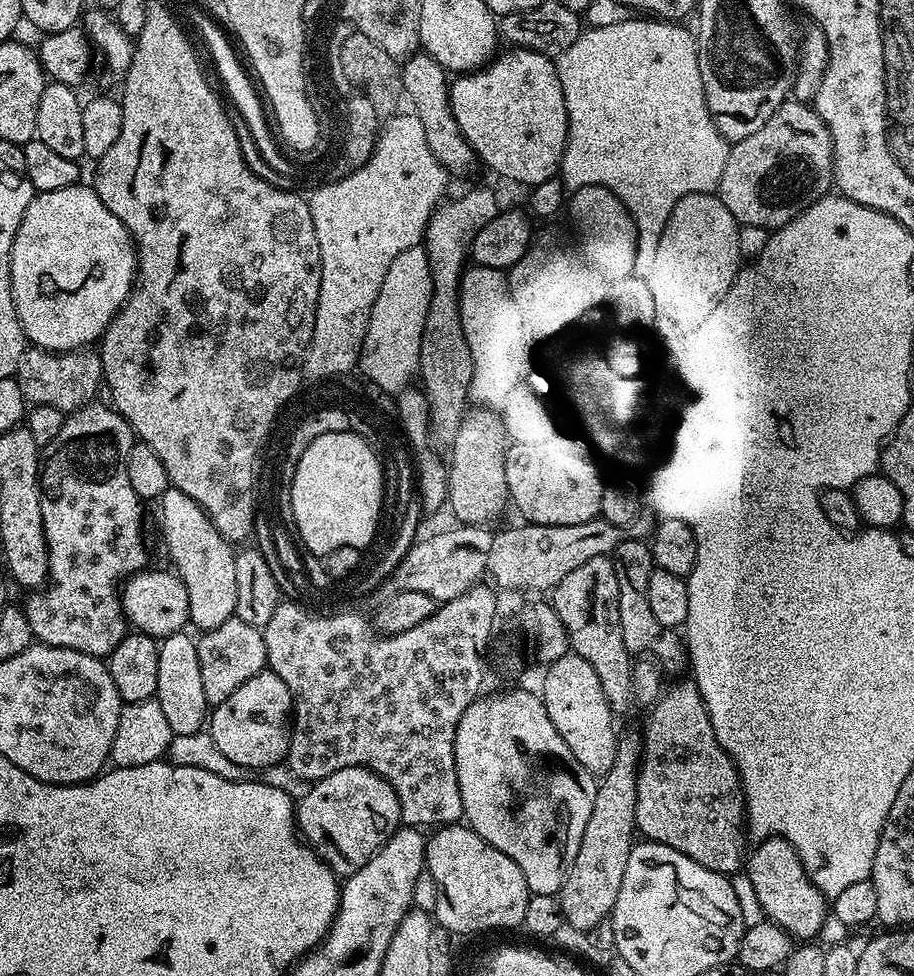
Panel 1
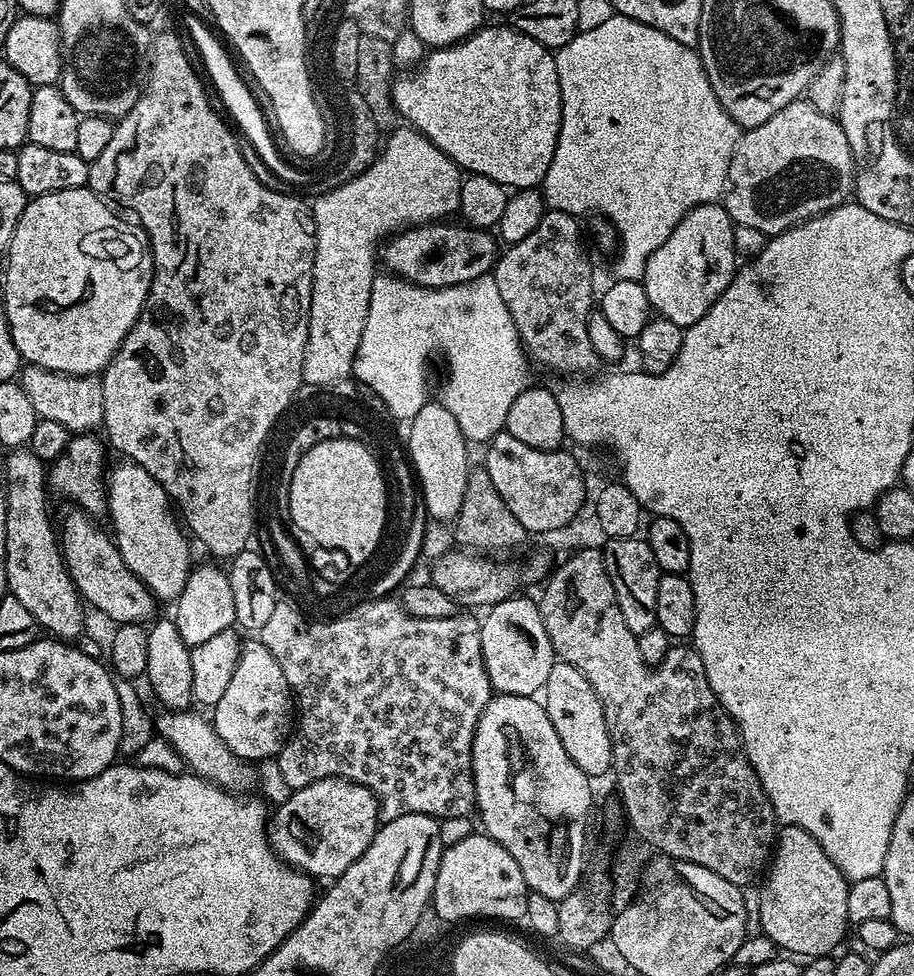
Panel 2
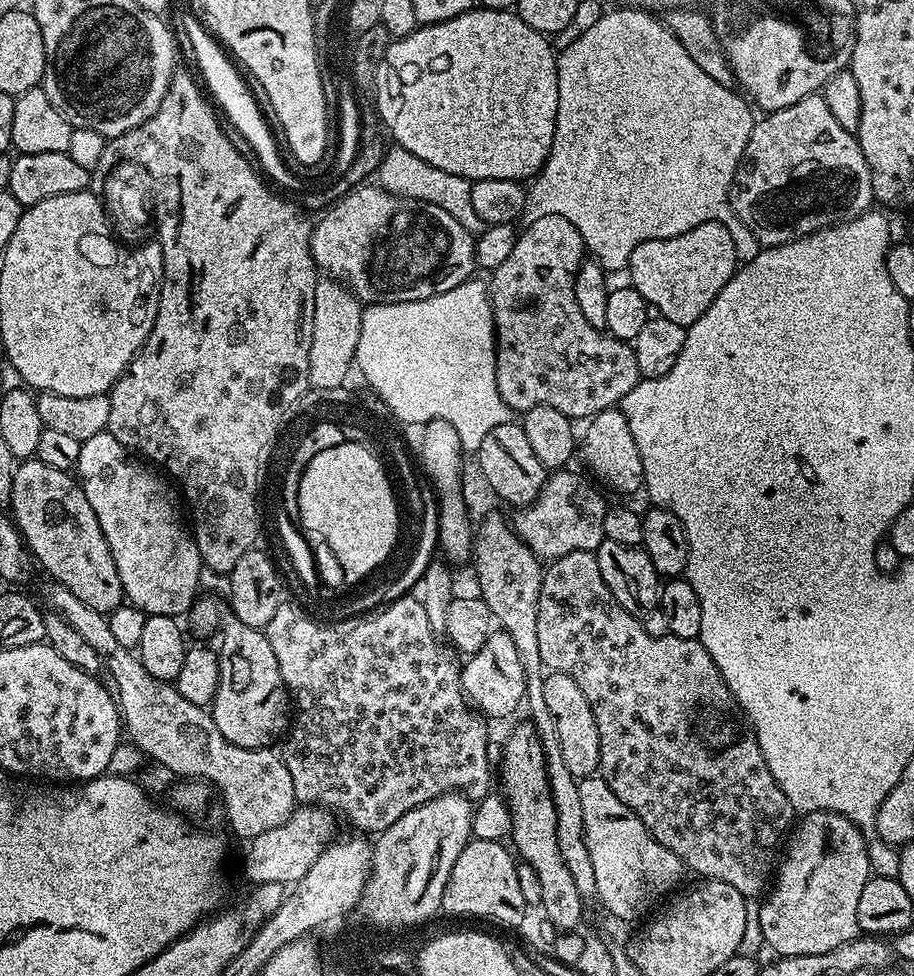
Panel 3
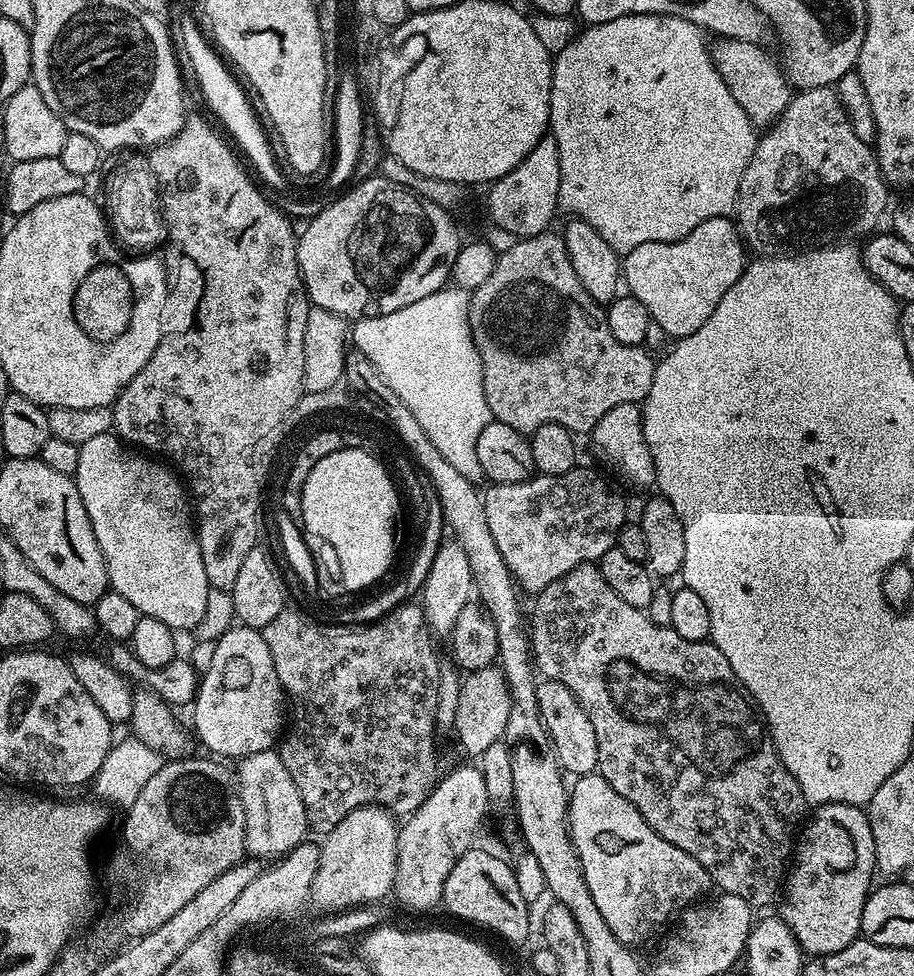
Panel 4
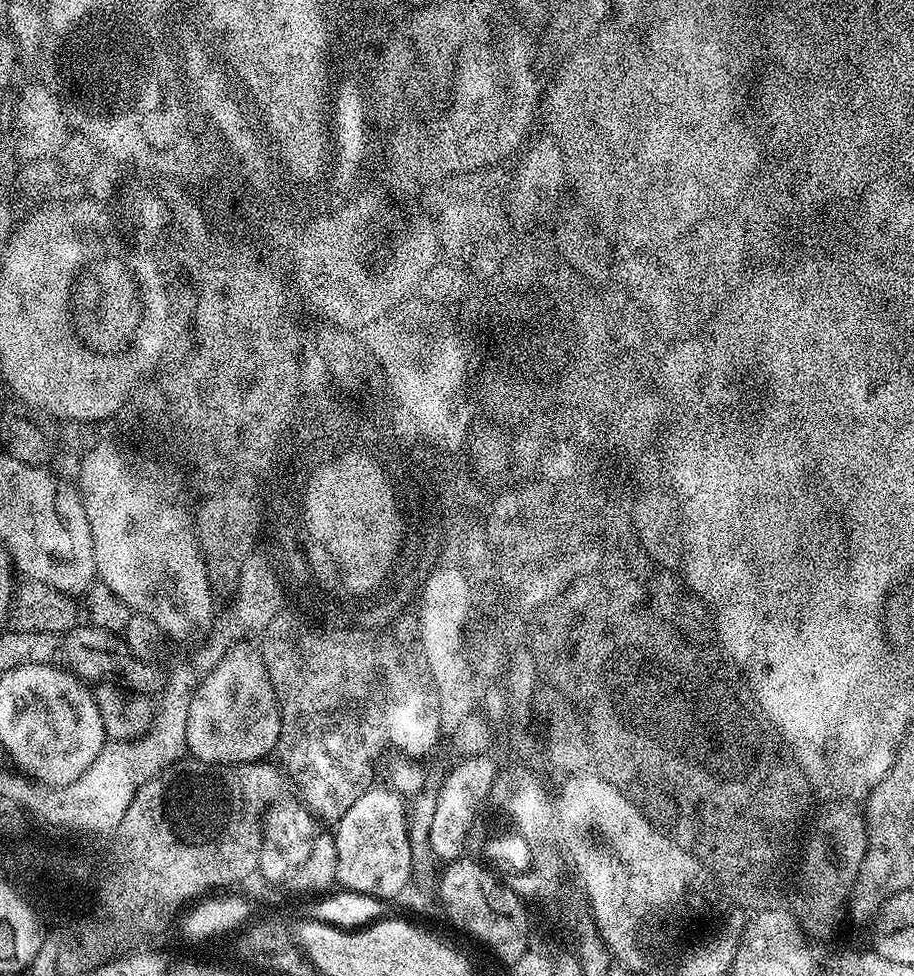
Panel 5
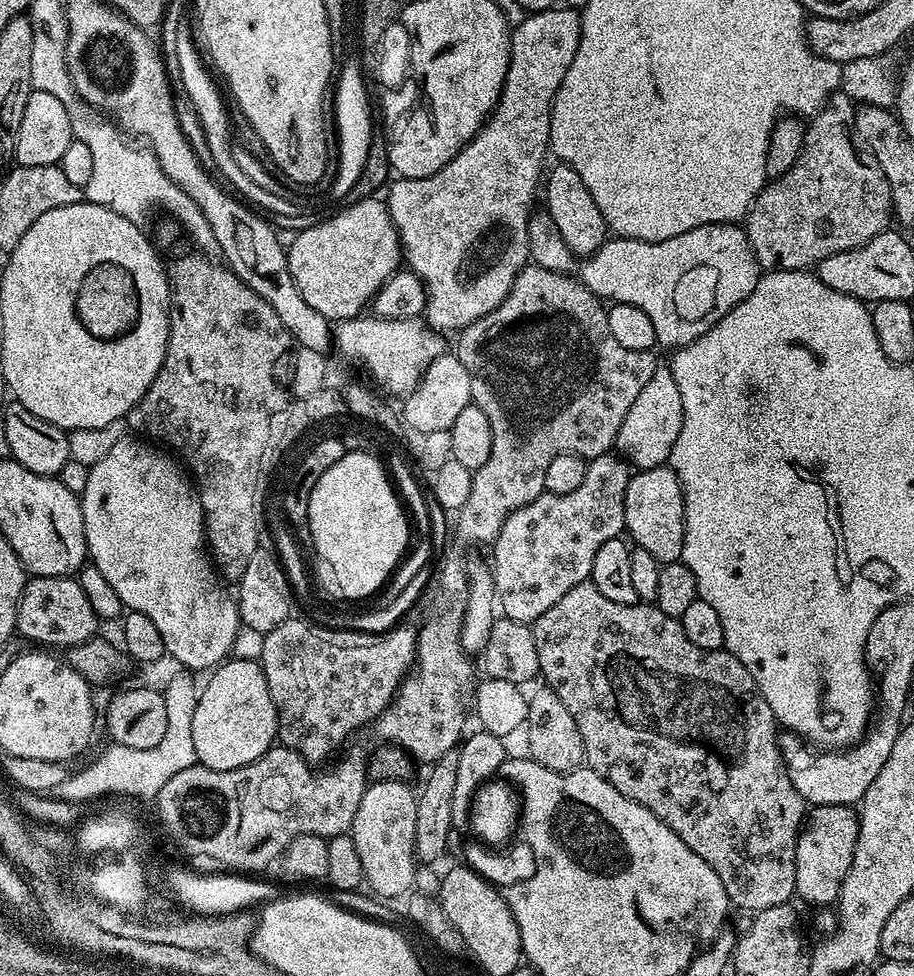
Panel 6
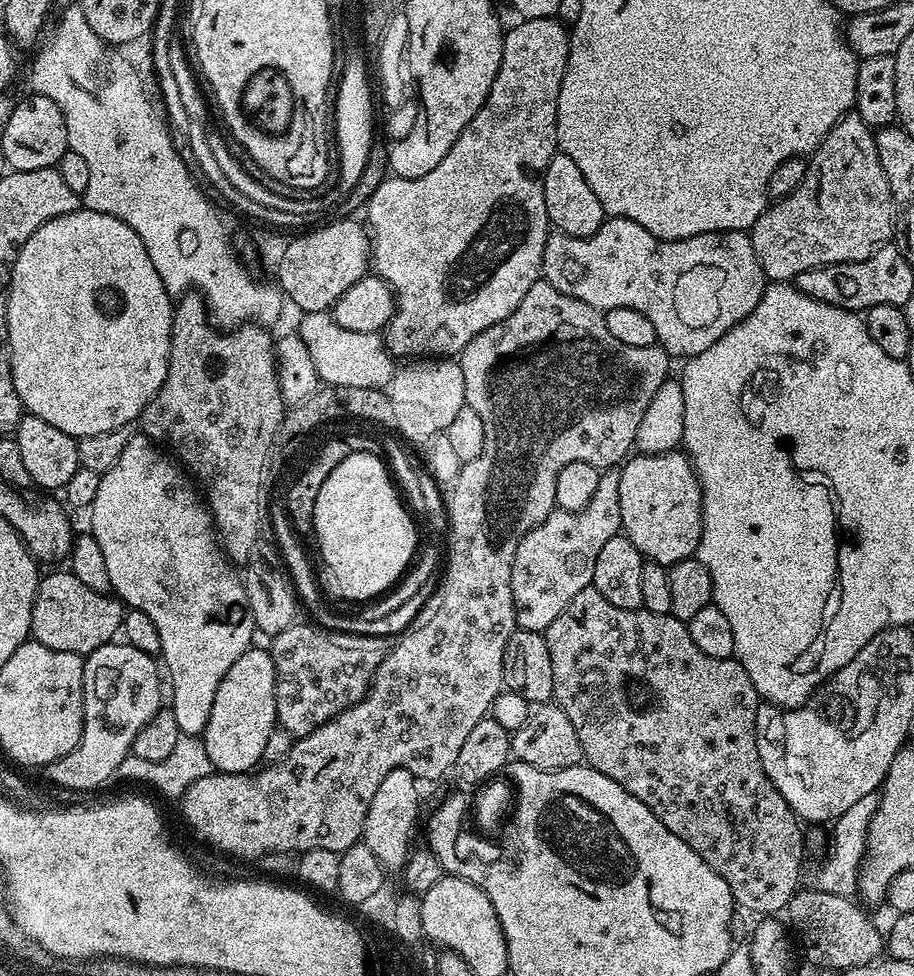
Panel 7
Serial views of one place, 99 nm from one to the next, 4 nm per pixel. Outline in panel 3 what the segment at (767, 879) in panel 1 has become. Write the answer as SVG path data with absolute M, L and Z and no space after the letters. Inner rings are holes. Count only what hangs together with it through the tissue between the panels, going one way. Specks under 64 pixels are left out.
M822 811L807 813L801 820L787 839L769 896L761 903L764 943L782 956L829 953L857 939L859 895L872 874L865 835L852 820Z

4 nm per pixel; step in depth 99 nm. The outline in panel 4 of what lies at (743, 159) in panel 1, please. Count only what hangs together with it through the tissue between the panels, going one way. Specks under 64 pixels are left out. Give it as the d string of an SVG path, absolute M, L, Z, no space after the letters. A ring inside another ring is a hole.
M835 87L805 88L793 95L776 123L757 139L754 154L738 186L734 219L747 247L761 257L795 254L837 242L856 242L859 236L867 237L884 216L888 192L890 186L880 172L873 145L862 142L862 138L854 134Z

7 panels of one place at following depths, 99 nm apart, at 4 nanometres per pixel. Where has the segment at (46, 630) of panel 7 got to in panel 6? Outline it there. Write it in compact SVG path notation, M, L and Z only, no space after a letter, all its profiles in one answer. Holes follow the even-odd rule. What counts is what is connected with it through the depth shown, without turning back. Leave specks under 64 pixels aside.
M32 576L25 583L22 590L22 598L18 602L18 614L16 615L16 632L24 635L26 639L33 640L33 645L47 646L52 650L67 650L76 644L81 644L93 639L97 635L96 627L101 627L102 621L94 614L94 606L86 598L79 579L71 576Z

